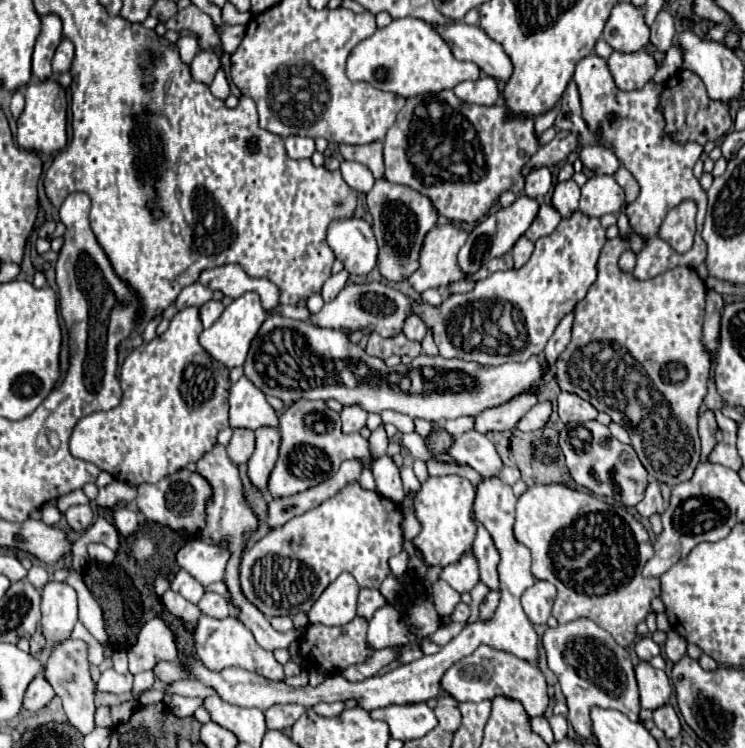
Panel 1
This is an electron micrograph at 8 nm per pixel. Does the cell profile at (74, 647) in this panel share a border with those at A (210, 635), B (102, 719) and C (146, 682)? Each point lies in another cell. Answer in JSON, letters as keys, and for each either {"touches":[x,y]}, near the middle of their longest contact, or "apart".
{"A":"apart","B":{"touches":[94,717]},"C":"apart"}

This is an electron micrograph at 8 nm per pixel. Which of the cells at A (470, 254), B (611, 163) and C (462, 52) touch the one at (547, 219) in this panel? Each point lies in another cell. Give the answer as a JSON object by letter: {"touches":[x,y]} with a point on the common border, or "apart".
{"A":{"touches":[533,218]},"B":"apart","C":"apart"}

